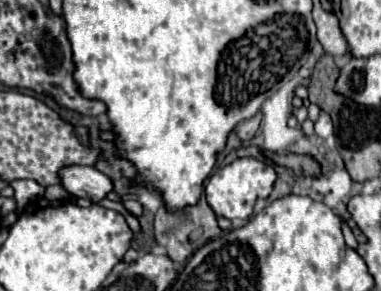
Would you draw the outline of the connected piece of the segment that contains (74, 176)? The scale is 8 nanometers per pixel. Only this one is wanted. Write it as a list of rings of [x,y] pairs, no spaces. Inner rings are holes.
[[[64,167],[60,169],[64,189],[74,197],[86,197],[92,203],[102,201],[112,191],[112,179],[94,167]]]

